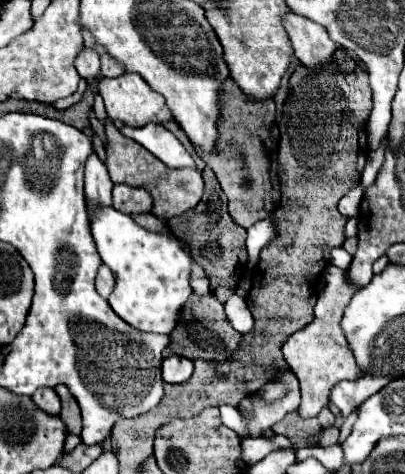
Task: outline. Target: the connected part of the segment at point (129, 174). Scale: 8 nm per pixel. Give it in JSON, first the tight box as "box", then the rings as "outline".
{"box":[104,121,202,221],"outline":[[[104,121],[106,129],[106,167],[110,173],[110,179],[114,183],[124,183],[130,187],[142,187],[152,195],[152,213],[164,221],[182,215],[184,211],[198,205],[202,197],[202,175],[198,169],[170,169],[160,159],[156,159],[152,153],[148,153],[140,143],[134,139],[124,137],[116,127],[114,121]]]}

